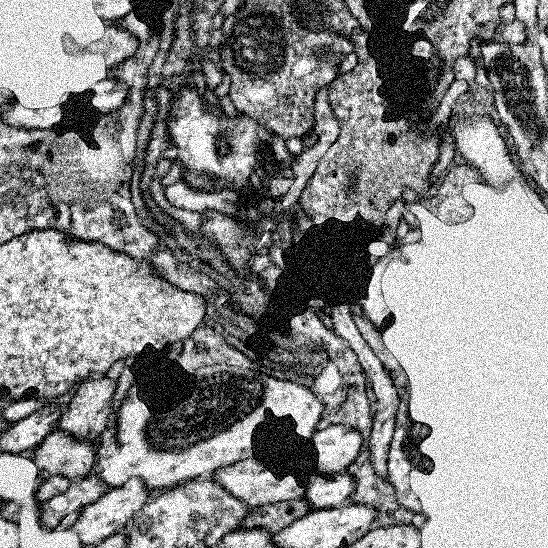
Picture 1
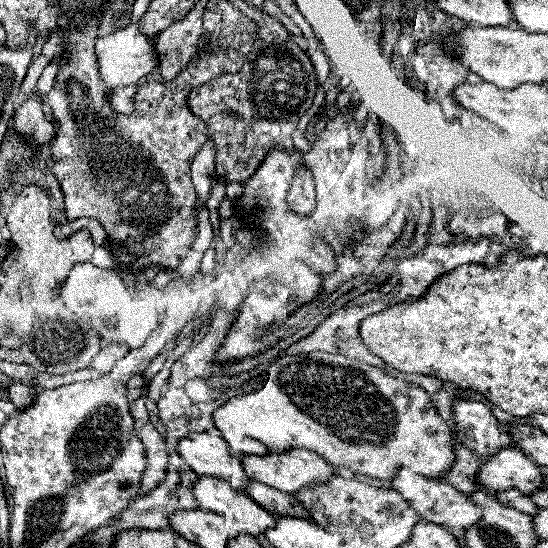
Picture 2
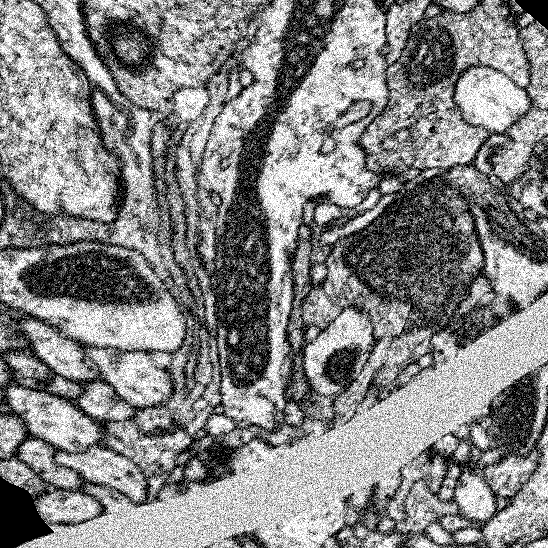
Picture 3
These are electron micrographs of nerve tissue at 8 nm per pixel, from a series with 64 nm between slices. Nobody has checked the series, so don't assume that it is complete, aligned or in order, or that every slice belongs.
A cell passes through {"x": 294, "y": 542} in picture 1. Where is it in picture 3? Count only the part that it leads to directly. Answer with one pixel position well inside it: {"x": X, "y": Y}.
{"x": 55, "y": 419}

